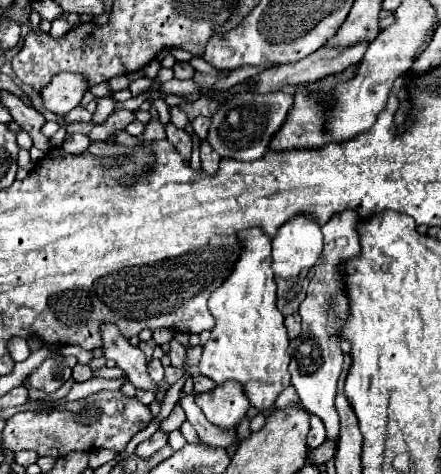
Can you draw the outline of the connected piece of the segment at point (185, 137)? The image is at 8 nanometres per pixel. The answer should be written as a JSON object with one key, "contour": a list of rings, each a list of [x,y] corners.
{"contour":[[[172,123],[166,125],[166,135],[168,135],[168,141],[176,147],[176,151],[184,157],[186,163],[190,163],[190,153],[192,153],[192,139],[186,131],[174,127]]]}

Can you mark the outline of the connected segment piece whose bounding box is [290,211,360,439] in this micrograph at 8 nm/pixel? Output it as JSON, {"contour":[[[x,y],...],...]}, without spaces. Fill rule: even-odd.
{"contour":[[[342,211],[336,213],[326,225],[322,225],[324,233],[324,251],[314,265],[314,277],[308,285],[308,295],[300,305],[302,317],[302,331],[296,339],[290,341],[290,375],[292,385],[298,391],[302,407],[320,417],[326,425],[326,433],[330,439],[338,439],[340,433],[340,417],[334,407],[336,383],[342,369],[342,351],[340,351],[340,329],[348,319],[348,299],[342,291],[342,273],[340,263],[348,257],[356,257],[360,253],[360,239],[358,239],[358,225],[360,217],[356,211]]]}

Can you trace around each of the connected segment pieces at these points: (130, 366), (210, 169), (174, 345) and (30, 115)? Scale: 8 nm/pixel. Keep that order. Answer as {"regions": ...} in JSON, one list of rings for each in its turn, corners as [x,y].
{"regions":[[[[104,323],[100,327],[102,333],[102,351],[106,359],[114,359],[118,363],[118,367],[126,373],[128,381],[138,387],[138,389],[150,389],[156,393],[156,399],[162,401],[166,397],[166,393],[156,389],[156,383],[148,377],[146,371],[146,357],[138,347],[132,347],[128,343],[126,337],[120,335],[118,327],[114,327],[112,323]]],[[[202,141],[202,145],[200,145],[200,157],[202,157],[202,169],[204,169],[204,173],[216,175],[218,163],[220,163],[220,155],[206,141]]],[[[172,339],[172,341],[170,341],[168,357],[170,357],[170,361],[172,361],[174,367],[182,367],[182,365],[184,365],[184,359],[186,359],[186,347],[182,347],[176,339]]],[[[2,91],[2,105],[12,113],[14,121],[32,137],[34,147],[48,151],[48,137],[42,135],[42,125],[46,123],[46,119],[36,109],[30,109],[20,97],[6,91]]]]}

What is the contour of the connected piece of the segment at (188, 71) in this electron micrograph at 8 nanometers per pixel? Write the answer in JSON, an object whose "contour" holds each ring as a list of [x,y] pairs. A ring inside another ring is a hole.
{"contour":[[[176,61],[176,65],[172,67],[172,71],[174,71],[176,79],[192,79],[194,77],[194,67],[190,63]]]}

